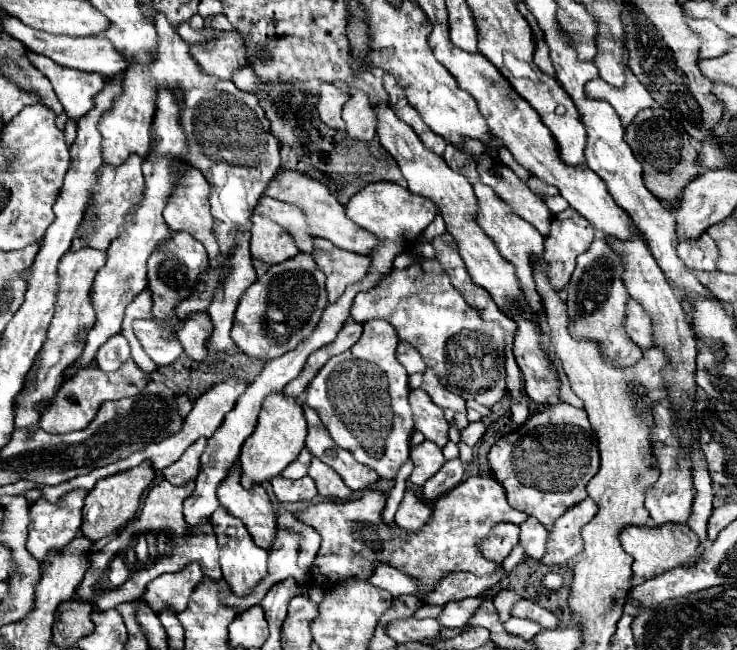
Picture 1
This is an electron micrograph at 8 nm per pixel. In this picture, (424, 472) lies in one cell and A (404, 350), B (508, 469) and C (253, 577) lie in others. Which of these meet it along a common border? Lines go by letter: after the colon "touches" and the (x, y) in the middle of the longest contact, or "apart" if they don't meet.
A: apart
B: apart
C: apart

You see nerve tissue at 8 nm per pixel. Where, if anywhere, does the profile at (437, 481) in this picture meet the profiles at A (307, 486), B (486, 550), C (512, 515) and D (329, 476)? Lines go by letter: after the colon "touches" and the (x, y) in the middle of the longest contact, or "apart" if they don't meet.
A: apart
B: apart
C: touches (447, 492)
D: apart

